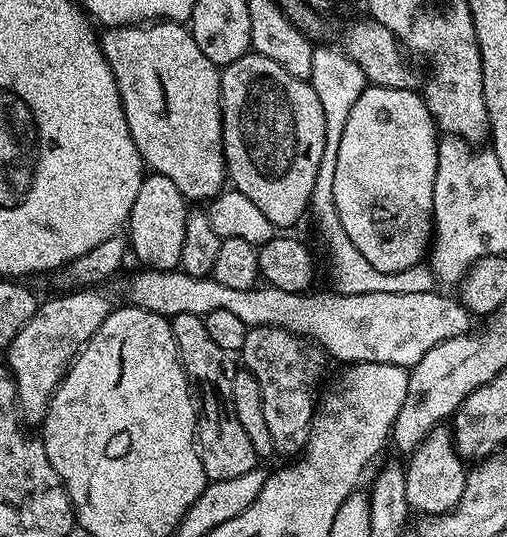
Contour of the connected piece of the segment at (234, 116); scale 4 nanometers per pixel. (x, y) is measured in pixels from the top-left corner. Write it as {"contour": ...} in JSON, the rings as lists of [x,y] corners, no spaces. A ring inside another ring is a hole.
{"contour":[[[253,51],[244,54],[240,59],[236,59],[231,65],[225,66],[221,70],[222,74],[222,150],[226,156],[226,171],[228,181],[238,192],[248,195],[256,207],[265,217],[274,224],[275,230],[286,231],[289,225],[294,225],[306,211],[311,208],[310,200],[312,199],[312,187],[316,183],[316,171],[320,171],[320,159],[324,159],[324,110],[320,107],[320,99],[316,99],[316,91],[312,91],[309,80],[293,77],[280,67],[280,63],[272,63],[264,55]]]}

